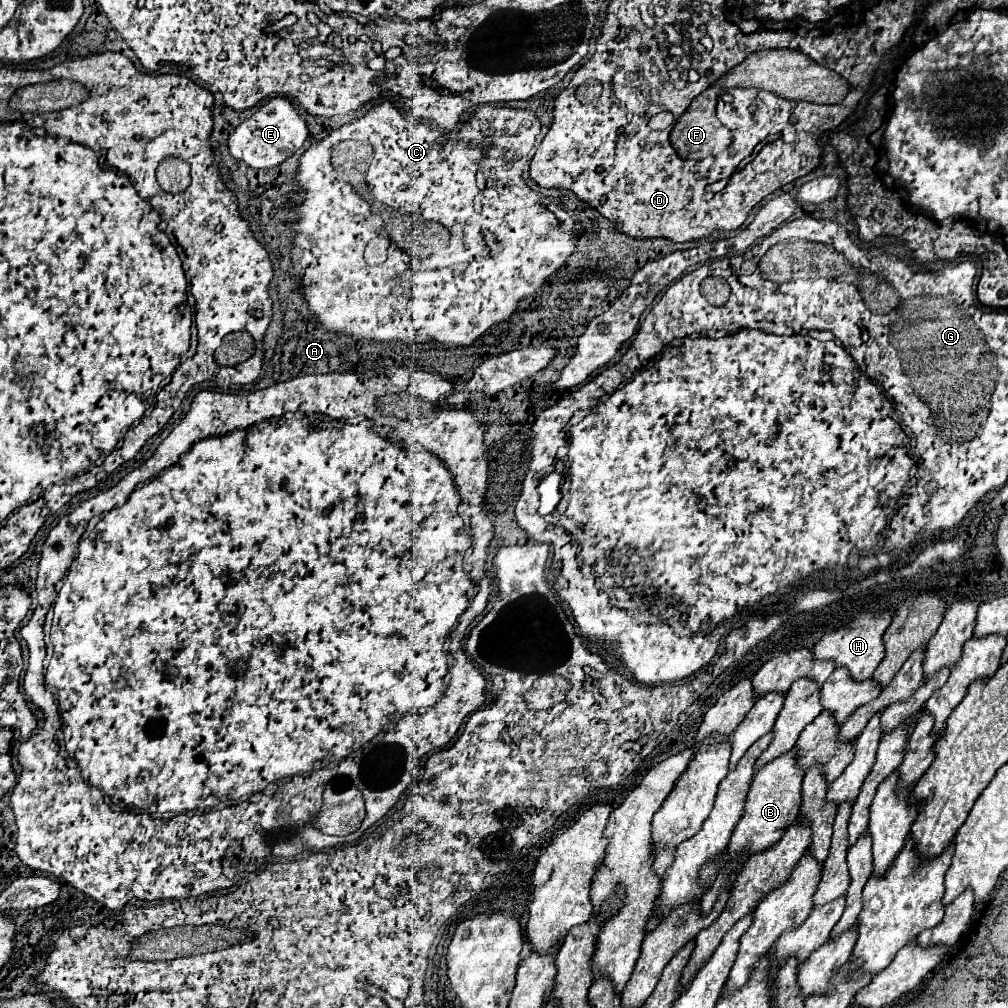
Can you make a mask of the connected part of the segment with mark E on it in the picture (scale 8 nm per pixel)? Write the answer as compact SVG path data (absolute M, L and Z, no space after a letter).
M273 98L229 136L229 152L233 158L245 162L251 168L275 168L293 156L303 146L307 136L309 128L295 106L287 98Z

